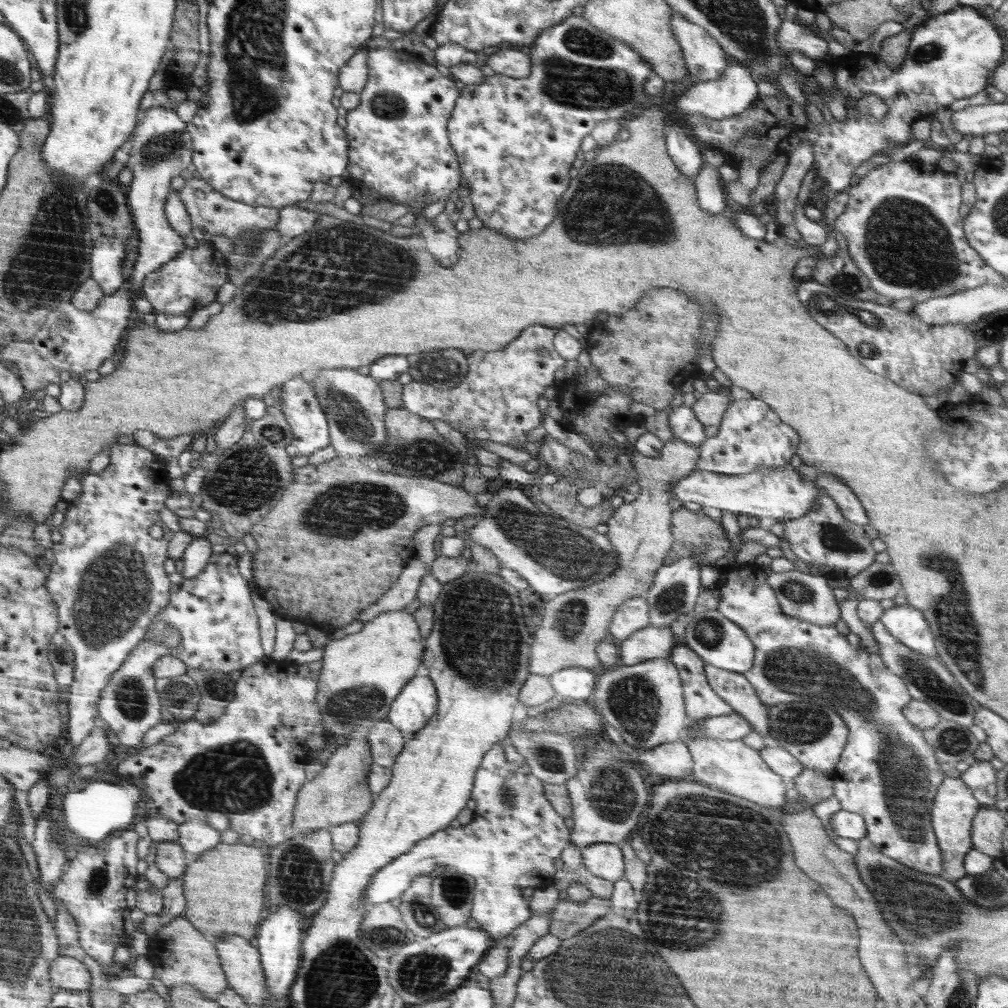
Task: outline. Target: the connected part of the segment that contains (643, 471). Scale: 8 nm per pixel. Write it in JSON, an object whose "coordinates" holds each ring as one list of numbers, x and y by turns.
{"coordinates":[[672,439,667,443,663,443,660,454,655,457,648,457,640,454,633,448,629,448,631,464,635,466,639,474,639,482,641,491,637,494,636,499,632,503,624,503,615,509,612,518,605,523,608,527,606,537,614,546,614,553,618,555,618,570,610,576,604,578,597,585,585,586,557,596,551,596,552,600,548,600,548,604,544,606,544,619,542,624,534,627,534,648,530,650,530,669,534,675,547,676,558,673,570,666,578,666,586,669,603,668,601,659,597,657,597,645,604,640,610,639,609,629,613,622,614,613,624,601,634,599,634,596,644,596,650,587,654,585,654,575,658,569,664,565,664,558,670,552,674,538,670,532,670,516,672,508,668,505,671,498,671,488,681,478,687,477,697,467,699,459,699,447,690,443,681,441,680,439]]}

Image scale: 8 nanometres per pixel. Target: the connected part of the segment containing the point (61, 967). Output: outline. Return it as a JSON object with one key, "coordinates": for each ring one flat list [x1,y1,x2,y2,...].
{"coordinates":[[61,956,50,970,50,978,60,989,68,991,92,988,92,974,85,963,70,956]]}

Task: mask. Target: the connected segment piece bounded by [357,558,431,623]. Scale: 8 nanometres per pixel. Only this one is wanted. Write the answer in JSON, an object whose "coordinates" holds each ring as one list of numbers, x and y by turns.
{"coordinates":[[414,558,406,566,405,573,402,574,400,580,388,592,383,594,384,596,380,601,362,612,357,620,365,623,386,612,403,611,406,606,416,599,422,578,428,572,431,572,431,564,422,563,417,558]]}

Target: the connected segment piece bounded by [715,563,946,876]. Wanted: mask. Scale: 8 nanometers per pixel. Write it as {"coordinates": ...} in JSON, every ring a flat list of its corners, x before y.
{"coordinates":[[755,563,740,568,734,564,726,568,721,572,715,589,720,592,718,613,741,626,755,646,752,668,743,676,755,689,763,704,771,707,797,699,812,700,820,706,834,710,848,727,847,743,833,774,833,795,840,801,841,809,859,814,865,821,867,837,882,854,924,874,942,876,942,855,930,812,938,787,946,775,940,769,934,749,925,741,923,731,910,724,903,714,904,707,913,698,907,693,907,686,902,679,886,668,879,654,868,653,861,647,852,646,835,626,818,626,784,614,776,600,774,589,766,584,764,569]]}

